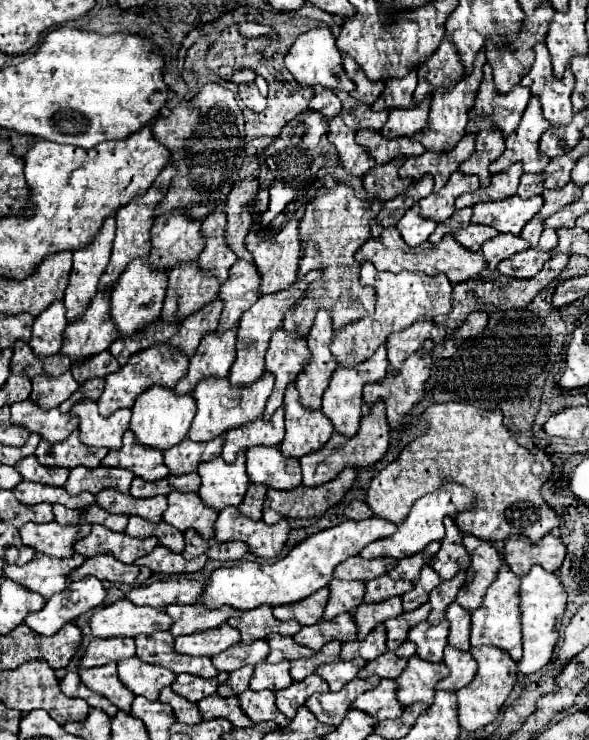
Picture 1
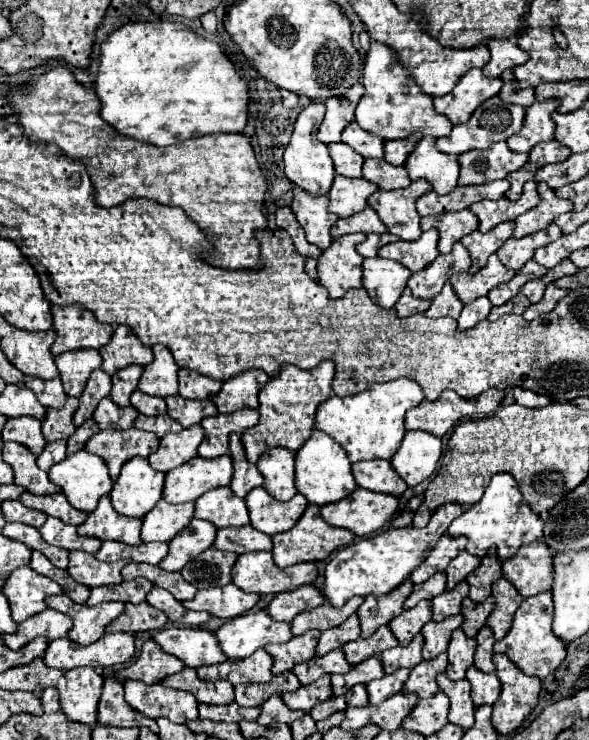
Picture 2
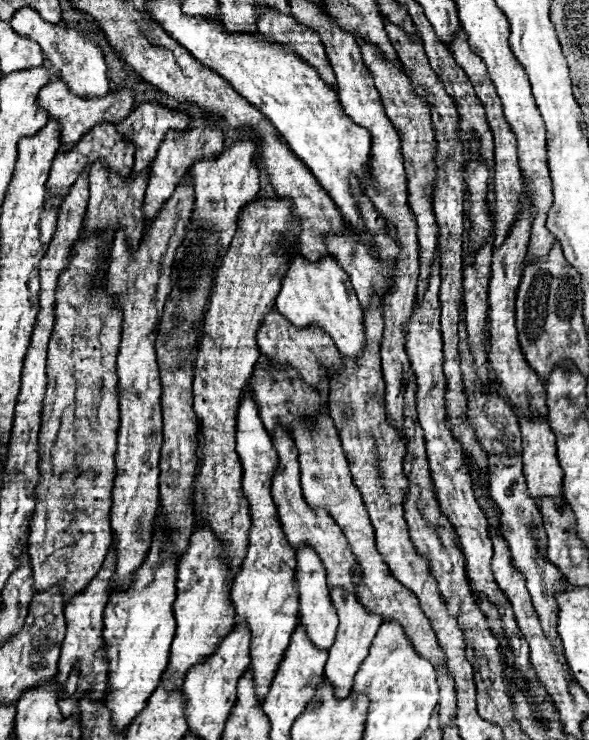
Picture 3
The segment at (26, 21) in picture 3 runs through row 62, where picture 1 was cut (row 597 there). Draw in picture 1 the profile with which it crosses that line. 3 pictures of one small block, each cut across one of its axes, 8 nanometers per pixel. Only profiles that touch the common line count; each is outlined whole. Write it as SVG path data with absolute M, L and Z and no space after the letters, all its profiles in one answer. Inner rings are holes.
M94 576L72 582L64 592L52 596L40 612L26 616L24 624L40 636L54 636L64 624L100 606L106 598L102 582Z

